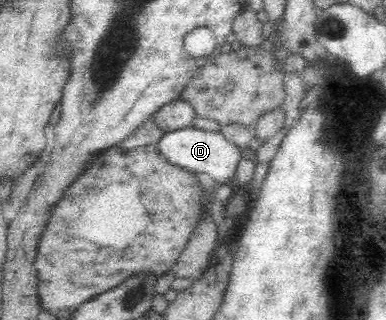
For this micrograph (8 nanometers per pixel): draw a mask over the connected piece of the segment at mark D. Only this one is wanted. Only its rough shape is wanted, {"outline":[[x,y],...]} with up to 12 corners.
{"outline":[[189,126],[164,133],[169,163],[231,181],[240,147],[221,133]]}

